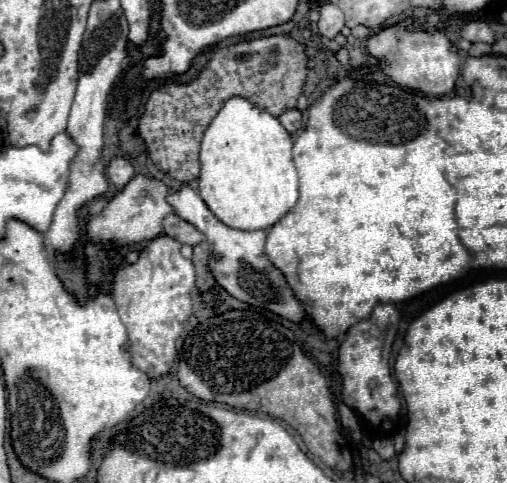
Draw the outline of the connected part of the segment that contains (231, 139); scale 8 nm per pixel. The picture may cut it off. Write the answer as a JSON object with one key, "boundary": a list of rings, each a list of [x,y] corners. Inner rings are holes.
{"boundary":[[[230,98],[200,144],[198,194],[212,214],[236,230],[266,230],[298,200],[298,174],[292,162],[292,136],[276,116],[244,98]]]}

